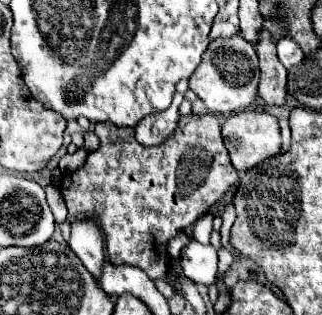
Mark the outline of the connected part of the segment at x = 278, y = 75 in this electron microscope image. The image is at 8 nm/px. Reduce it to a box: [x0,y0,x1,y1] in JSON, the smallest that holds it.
[255,31,287,105]

